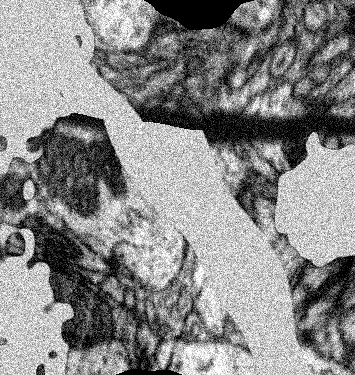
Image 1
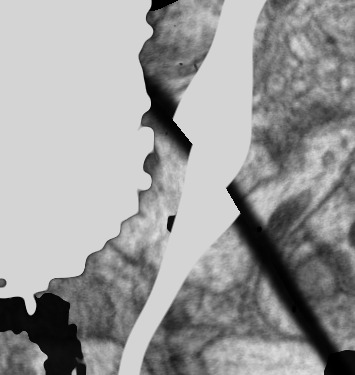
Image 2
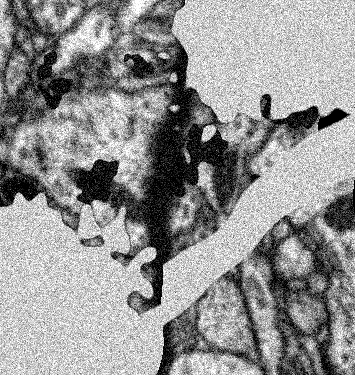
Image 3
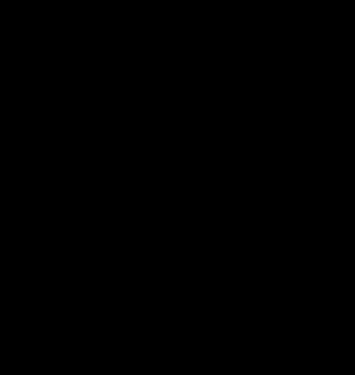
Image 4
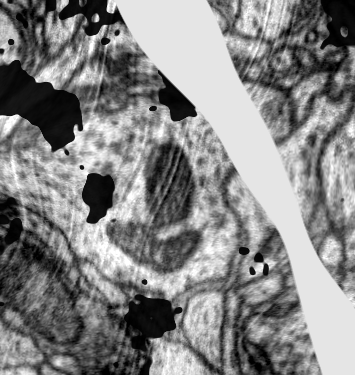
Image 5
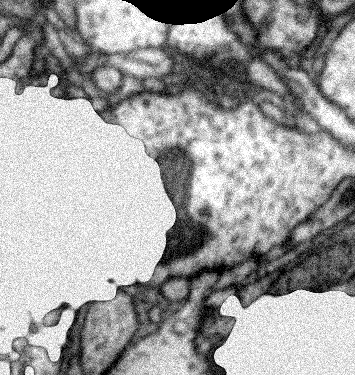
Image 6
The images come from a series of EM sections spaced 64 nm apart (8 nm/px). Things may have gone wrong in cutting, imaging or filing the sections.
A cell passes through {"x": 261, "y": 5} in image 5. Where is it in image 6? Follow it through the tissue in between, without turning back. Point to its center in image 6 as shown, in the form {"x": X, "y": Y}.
{"x": 115, "y": 10}

